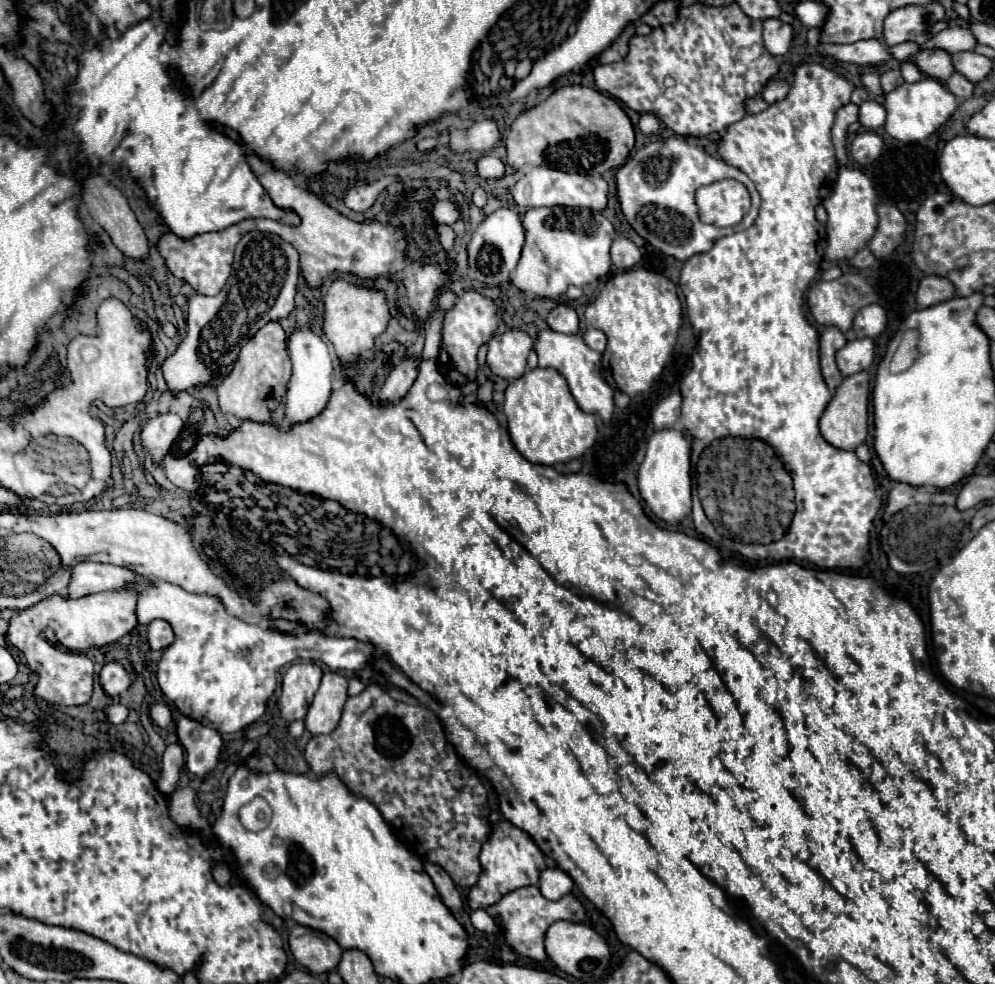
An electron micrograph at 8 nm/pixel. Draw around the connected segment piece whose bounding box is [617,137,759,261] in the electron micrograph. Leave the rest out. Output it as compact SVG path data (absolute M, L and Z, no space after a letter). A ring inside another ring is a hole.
M677 137L655 141L635 151L627 159L627 163L617 169L617 195L619 195L621 211L627 223L655 249L679 261L685 261L697 253L709 251L713 243L725 235L751 227L751 223L755 221L759 213L759 193L753 181L745 173L727 165L719 157L707 155L703 147L691 147ZM721 179L741 181L751 195L751 209L743 217L743 221L725 229L701 223L699 213L695 211L695 191L701 185L721 181Z

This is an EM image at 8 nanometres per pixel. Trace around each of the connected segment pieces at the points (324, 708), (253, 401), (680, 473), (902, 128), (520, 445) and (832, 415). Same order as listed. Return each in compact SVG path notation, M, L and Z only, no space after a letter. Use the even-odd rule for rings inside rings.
M325 673L315 693L313 703L305 715L305 727L311 735L331 733L343 713L343 705L347 701L347 679L339 673Z
M269 321L241 347L231 373L217 387L221 407L233 413L235 419L239 421L241 419L251 419L251 421L271 419L291 377L291 361L289 361L289 351L285 349L285 341L287 341L287 335L283 327L277 321Z
M659 429L647 441L647 453L639 467L639 493L651 511L665 523L679 523L691 511L691 441L685 429Z
M925 77L917 83L903 83L895 91L887 93L883 107L887 111L885 131L897 141L911 143L911 141L923 141L929 135L933 135L939 127L943 127L949 121L949 117L957 111L959 101L941 81Z
M527 369L505 389L505 415L513 445L531 463L555 465L581 457L597 437L597 417L581 411L557 369Z
M859 371L851 377L845 377L843 383L837 387L833 399L829 401L825 413L821 415L819 421L821 435L837 449L855 451L867 437L867 417L869 417L867 403L869 403L869 373Z

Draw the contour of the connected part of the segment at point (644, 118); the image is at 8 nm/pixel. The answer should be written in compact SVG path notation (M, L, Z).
M643 113L639 119L639 129L649 135L649 133L657 133L659 131L659 119L653 113Z

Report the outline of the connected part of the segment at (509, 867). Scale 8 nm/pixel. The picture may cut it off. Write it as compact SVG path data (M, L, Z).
M499 811L491 813L491 823L493 823L493 833L491 833L489 841L483 845L483 851L479 857L483 871L481 871L477 885L471 887L471 891L467 895L468 907L473 911L487 909L487 907L495 905L503 895L507 895L519 887L537 885L539 873L545 869L543 867L543 853L539 851L535 841L529 837L529 833L525 833L523 829L505 821L499 815Z

